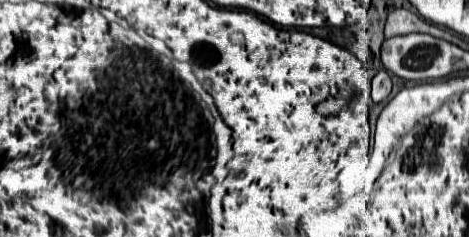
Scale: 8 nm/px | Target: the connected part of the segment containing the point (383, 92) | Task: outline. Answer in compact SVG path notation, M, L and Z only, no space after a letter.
M381 70L373 78L373 102L383 102L391 92L391 78L385 70Z

